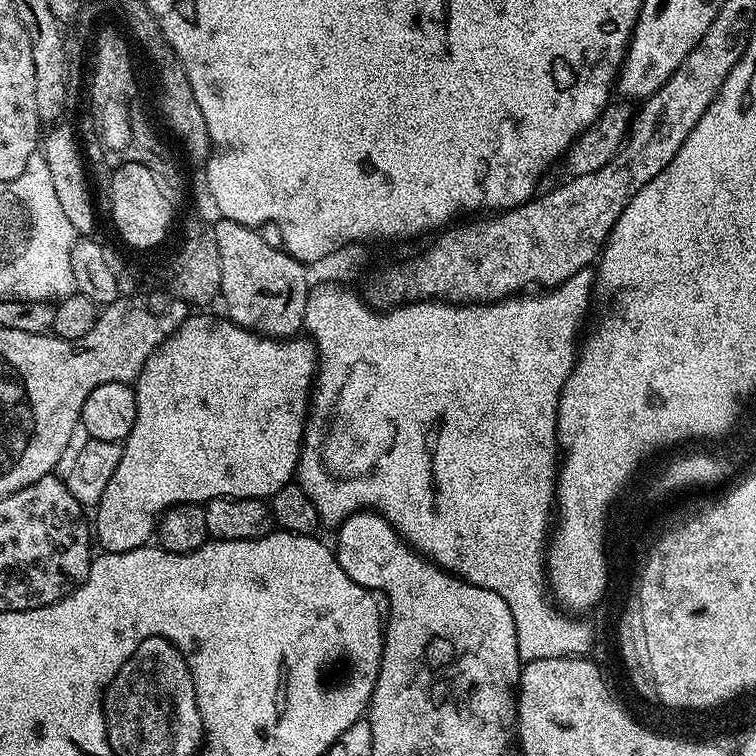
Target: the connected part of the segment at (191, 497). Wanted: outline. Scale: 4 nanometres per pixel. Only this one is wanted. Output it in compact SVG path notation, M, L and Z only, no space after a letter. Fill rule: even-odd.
M189 315L187 320L174 330L150 354L146 366L142 366L140 375L134 381L136 389L136 417L130 434L123 440L124 449L114 472L114 478L106 490L102 490L102 498L95 505L96 524L94 520L94 536L100 539L101 549L104 552L129 552L135 548L143 548L153 539L158 528L158 521L166 509L175 504L189 502L207 502L218 498L234 498L235 500L264 500L271 498L275 492L282 490L282 486L293 483L296 474L296 465L300 463L300 446L310 415L310 397L314 392L314 377L318 372L318 357L316 346L311 339L303 338L269 338L258 332L251 332L233 324L227 318L219 320L216 316Z

